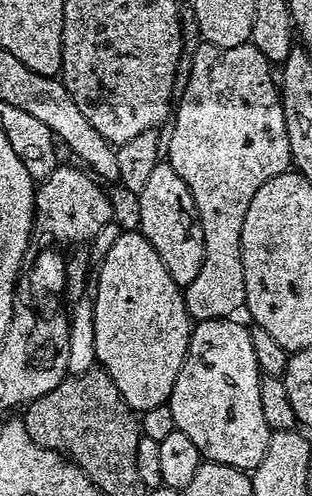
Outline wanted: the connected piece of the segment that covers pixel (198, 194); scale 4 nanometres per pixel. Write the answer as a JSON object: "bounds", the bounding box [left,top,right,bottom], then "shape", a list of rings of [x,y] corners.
{"bounds":[164,44,291,322],"shape":[[[199,44],[190,61],[190,74],[186,86],[181,86],[176,108],[172,113],[174,126],[170,129],[170,141],[165,142],[164,153],[168,164],[184,179],[198,212],[198,222],[204,235],[204,255],[200,272],[192,283],[185,286],[186,314],[195,322],[221,321],[235,316],[237,309],[246,304],[246,284],[242,266],[242,232],[244,215],[248,215],[248,203],[252,195],[276,175],[291,168],[288,131],[284,123],[282,98],[276,77],[270,74],[271,62],[256,51],[252,44],[221,49],[219,45]]]}

